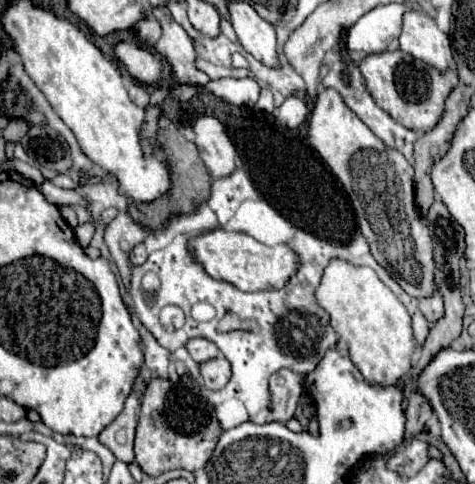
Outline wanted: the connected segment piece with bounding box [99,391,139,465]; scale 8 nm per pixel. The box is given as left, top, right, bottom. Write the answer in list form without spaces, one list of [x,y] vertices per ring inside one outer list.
[[[135,391],[129,395],[125,401],[123,413],[99,435],[99,441],[109,447],[115,457],[123,463],[133,463],[133,441],[135,441],[135,427],[137,427],[137,409],[139,409],[139,399]]]

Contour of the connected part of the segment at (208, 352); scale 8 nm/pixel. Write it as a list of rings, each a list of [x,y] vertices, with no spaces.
[[[189,339],[185,347],[187,347],[191,359],[197,363],[215,359],[219,355],[219,349],[211,341],[205,341],[205,339]]]

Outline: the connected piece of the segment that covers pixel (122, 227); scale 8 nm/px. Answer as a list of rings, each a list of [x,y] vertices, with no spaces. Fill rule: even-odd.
[[[119,213],[107,227],[105,227],[105,243],[111,251],[111,257],[115,261],[115,265],[119,267],[119,273],[123,277],[123,283],[129,285],[129,251],[141,243],[145,237],[149,235],[147,229],[143,229],[141,225],[137,225],[129,213]]]

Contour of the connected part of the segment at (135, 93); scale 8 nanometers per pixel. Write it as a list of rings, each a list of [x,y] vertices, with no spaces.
[[[129,85],[129,97],[131,97],[131,101],[135,103],[135,105],[139,105],[139,107],[147,107],[147,103],[149,103],[149,95],[147,95],[147,91],[141,87],[141,85]]]

